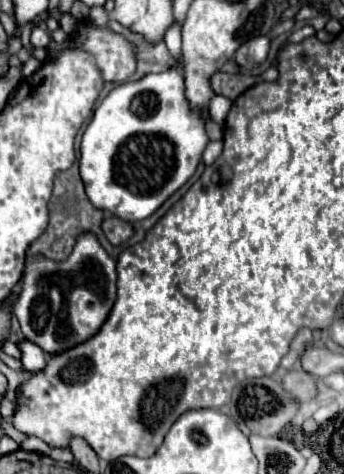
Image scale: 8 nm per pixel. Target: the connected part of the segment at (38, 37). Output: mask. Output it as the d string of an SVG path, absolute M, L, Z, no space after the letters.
M34 26L32 32L30 32L30 42L32 42L34 48L48 48L52 38L50 38L50 34L46 30L42 30L40 26Z

